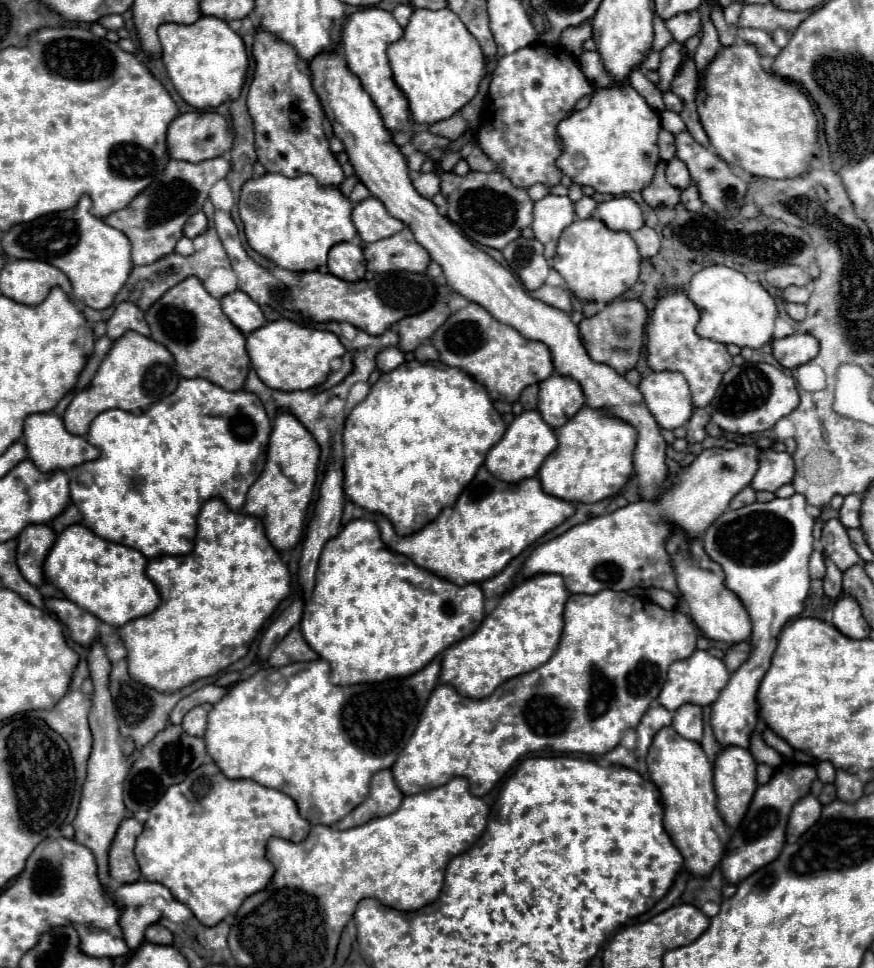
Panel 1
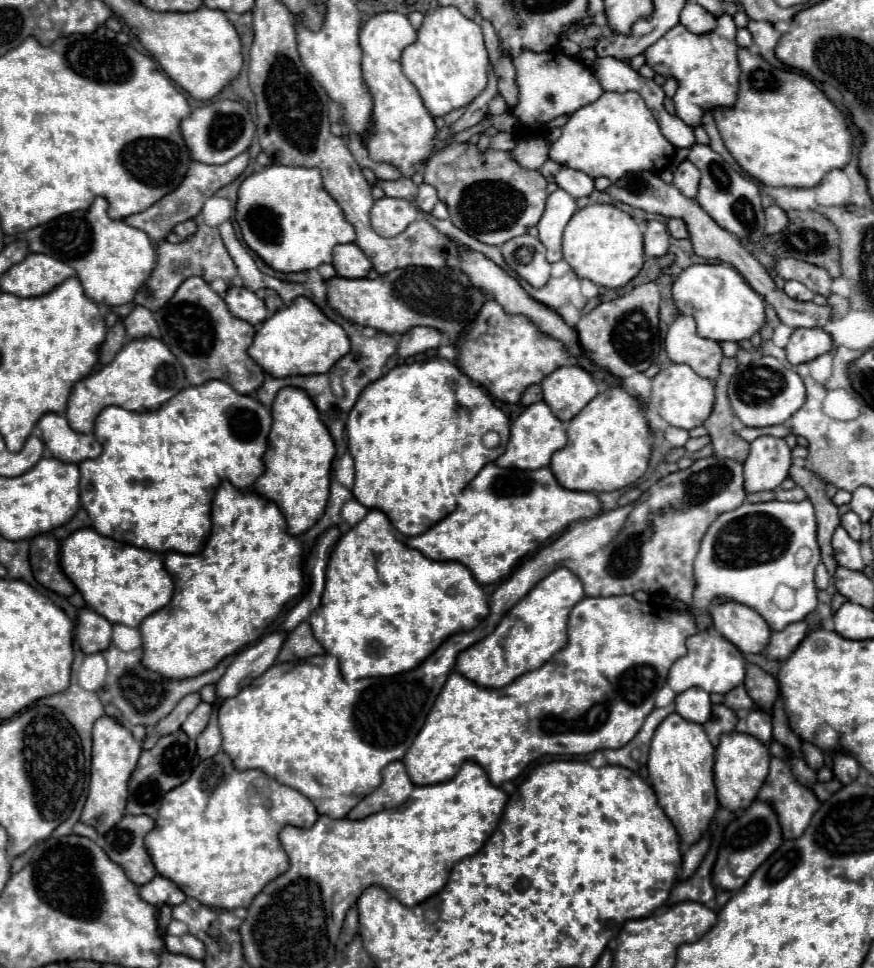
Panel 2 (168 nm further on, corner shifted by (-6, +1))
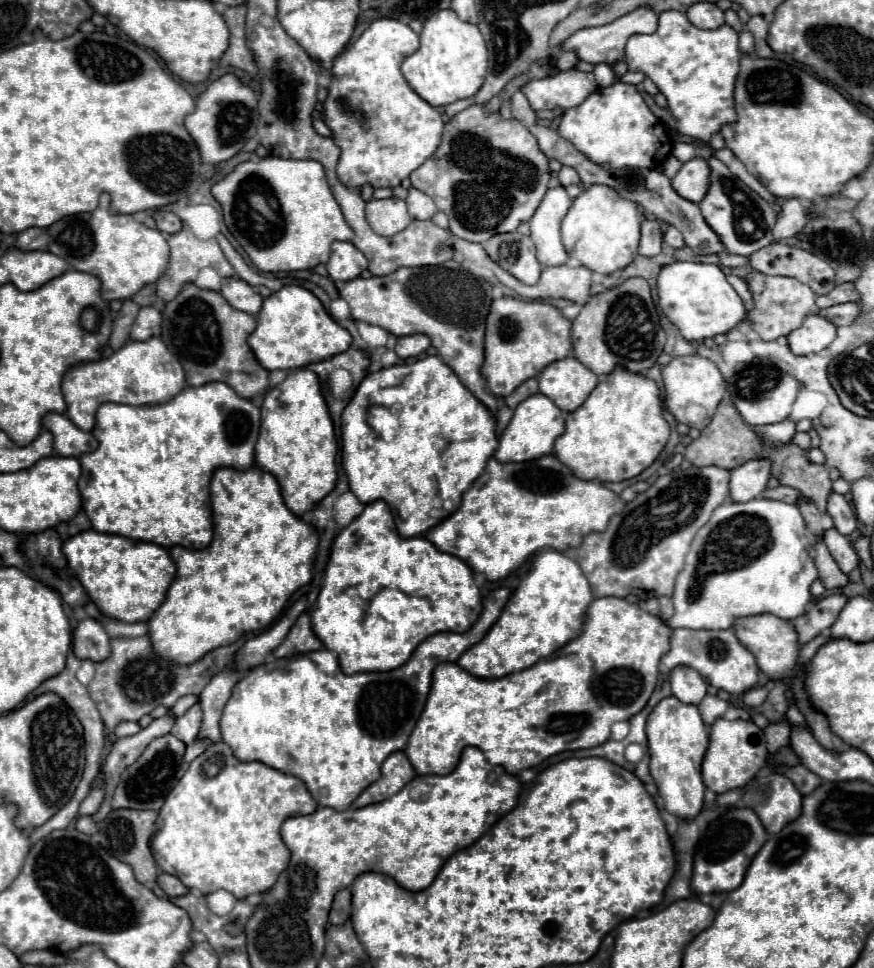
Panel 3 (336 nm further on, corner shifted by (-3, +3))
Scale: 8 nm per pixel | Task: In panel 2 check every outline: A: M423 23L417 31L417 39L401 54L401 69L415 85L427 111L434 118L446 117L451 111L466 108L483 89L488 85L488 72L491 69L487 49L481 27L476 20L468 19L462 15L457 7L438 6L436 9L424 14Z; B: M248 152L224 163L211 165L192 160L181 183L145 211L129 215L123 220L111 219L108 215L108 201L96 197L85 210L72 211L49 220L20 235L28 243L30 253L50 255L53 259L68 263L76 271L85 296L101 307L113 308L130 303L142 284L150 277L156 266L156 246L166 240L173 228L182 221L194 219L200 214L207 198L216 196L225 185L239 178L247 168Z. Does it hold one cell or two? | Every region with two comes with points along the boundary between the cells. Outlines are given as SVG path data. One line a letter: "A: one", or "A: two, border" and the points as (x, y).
A: one
B: two, border (121, 220), (142, 230), (156, 245)

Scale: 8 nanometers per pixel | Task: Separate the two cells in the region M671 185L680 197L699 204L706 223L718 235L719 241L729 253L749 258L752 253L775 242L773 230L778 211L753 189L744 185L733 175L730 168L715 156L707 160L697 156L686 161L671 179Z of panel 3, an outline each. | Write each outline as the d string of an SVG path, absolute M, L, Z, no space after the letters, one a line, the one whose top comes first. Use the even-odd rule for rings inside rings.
M697 156L682 164L682 168L671 179L672 188L680 197L700 204L710 186L710 172L707 160Z
M713 156L707 159L707 163L711 170L710 186L699 204L700 212L710 229L718 235L725 250L749 258L752 253L775 242L773 230L778 211L733 175L723 161Z

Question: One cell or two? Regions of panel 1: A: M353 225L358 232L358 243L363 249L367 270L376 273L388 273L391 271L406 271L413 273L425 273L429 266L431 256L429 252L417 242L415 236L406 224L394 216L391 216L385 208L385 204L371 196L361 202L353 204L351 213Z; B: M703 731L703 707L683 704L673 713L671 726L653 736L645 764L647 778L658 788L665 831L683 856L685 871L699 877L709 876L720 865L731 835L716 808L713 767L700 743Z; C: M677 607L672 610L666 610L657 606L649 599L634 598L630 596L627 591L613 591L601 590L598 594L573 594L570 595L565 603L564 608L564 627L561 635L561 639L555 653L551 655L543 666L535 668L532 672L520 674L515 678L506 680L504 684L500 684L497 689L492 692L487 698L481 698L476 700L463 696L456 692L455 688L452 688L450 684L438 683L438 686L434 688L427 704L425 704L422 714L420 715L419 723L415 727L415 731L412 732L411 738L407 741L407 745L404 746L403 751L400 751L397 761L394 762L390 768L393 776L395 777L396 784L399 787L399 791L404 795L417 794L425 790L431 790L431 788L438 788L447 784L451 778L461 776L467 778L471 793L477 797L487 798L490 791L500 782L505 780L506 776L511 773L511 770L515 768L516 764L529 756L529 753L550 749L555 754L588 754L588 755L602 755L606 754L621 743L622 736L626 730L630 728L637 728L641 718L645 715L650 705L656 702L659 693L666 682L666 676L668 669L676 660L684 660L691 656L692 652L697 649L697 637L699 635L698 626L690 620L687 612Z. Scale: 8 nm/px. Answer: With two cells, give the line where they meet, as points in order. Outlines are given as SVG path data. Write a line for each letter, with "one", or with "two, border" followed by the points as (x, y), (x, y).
A: two, border (406, 227), (377, 241), (358, 240)
B: two, border (671, 725), (679, 734), (699, 742)
C: one

